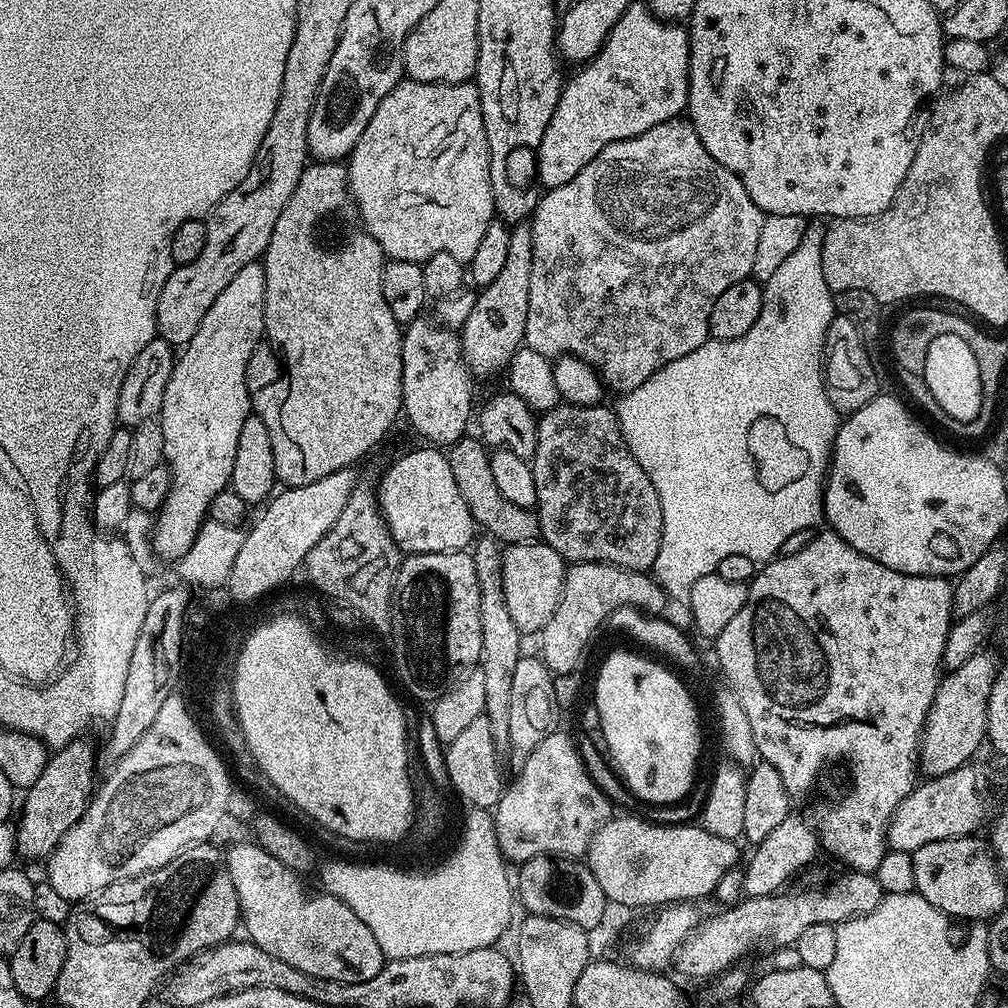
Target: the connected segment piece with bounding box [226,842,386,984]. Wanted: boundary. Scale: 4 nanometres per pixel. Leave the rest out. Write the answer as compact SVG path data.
M254 842L234 845L226 852L226 863L230 878L234 882L234 890L238 894L243 931L248 931L247 939L266 953L276 955L282 962L289 963L304 974L342 984L366 982L382 970L386 963L382 946L378 946L366 922L362 922L362 918L358 918L358 914L354 914L350 906L323 890L307 888L297 873L278 862L278 858L274 858Z

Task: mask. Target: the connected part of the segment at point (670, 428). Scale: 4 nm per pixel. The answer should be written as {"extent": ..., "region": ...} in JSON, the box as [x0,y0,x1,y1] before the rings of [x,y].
{"extent":[614,223,838,602],"region":[[[809,223],[802,234],[802,242],[798,250],[770,274],[770,278],[763,281],[762,314],[758,314],[758,322],[742,334],[742,338],[733,340],[709,339],[708,343],[698,346],[686,358],[678,358],[670,362],[662,370],[654,373],[642,386],[632,392],[625,392],[619,397],[620,405],[615,405],[614,411],[624,441],[634,454],[638,466],[646,470],[650,482],[660,499],[662,506],[662,546],[658,550],[654,579],[669,597],[674,600],[688,602],[691,598],[691,587],[696,580],[704,575],[715,573],[718,562],[729,554],[743,554],[757,562],[767,562],[781,551],[780,548],[791,536],[807,530],[811,524],[821,523],[824,510],[824,481],[832,455],[832,444],[836,440],[838,414],[828,397],[828,390],[824,387],[822,371],[822,357],[826,351],[824,339],[834,315],[834,294],[826,286],[826,278],[822,278],[822,246],[824,245],[824,228],[819,223]]]}

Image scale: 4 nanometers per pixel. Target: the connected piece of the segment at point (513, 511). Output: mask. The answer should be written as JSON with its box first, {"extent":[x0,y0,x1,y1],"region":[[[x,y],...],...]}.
{"extent":[446,434,540,545],"region":[[[465,434],[451,445],[446,452],[450,462],[450,470],[454,474],[454,482],[458,491],[470,510],[473,521],[485,528],[484,532],[501,545],[530,544],[540,535],[540,524],[536,513],[531,508],[520,508],[502,498],[498,485],[494,482],[494,474],[490,474],[490,456],[485,445],[475,435]]]}

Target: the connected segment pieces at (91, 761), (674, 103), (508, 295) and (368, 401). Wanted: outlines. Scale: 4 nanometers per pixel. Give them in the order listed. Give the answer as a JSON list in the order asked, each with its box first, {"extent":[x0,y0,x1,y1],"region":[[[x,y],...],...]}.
[{"extent":[14,739,96,860],"region":[[[83,739],[72,740],[65,748],[55,749],[48,757],[48,764],[38,774],[38,782],[27,789],[24,800],[24,809],[20,812],[20,821],[15,821],[14,835],[16,838],[16,856],[25,856],[28,860],[40,860],[51,856],[52,851],[62,842],[62,838],[82,818],[85,808],[94,795],[92,786],[92,771],[96,768],[96,760],[92,757],[92,748],[84,744]]]},{"extent":[536,3,689,189],"region":[[[647,3],[631,4],[614,22],[595,56],[560,91],[560,101],[536,151],[539,183],[545,189],[562,186],[606,146],[677,119],[688,106],[689,66],[687,27],[660,20]]]},{"extent":[459,225,534,377],"region":[[[511,225],[510,247],[502,271],[490,286],[476,297],[474,311],[459,329],[460,345],[464,351],[464,363],[473,377],[488,376],[491,372],[507,369],[514,353],[524,344],[526,314],[530,306],[530,266],[534,258],[532,225]]]},{"extent":[262,162,404,482],"region":[[[312,162],[305,168],[302,178],[298,178],[298,186],[286,202],[286,210],[278,214],[278,222],[274,222],[274,234],[270,234],[270,242],[262,257],[266,274],[266,302],[264,303],[264,331],[266,340],[280,351],[280,360],[284,363],[286,377],[289,382],[289,394],[283,403],[281,425],[284,437],[291,444],[298,446],[300,464],[304,464],[304,476],[312,476],[312,482],[318,482],[316,476],[326,478],[326,474],[334,474],[334,470],[351,468],[375,444],[384,440],[384,435],[392,428],[396,419],[401,419],[404,395],[402,394],[402,325],[390,314],[390,306],[386,306],[386,298],[382,298],[382,270],[386,263],[383,250],[374,242],[374,238],[364,225],[360,223],[360,214],[350,199],[348,190],[348,170],[340,162]]]}]

